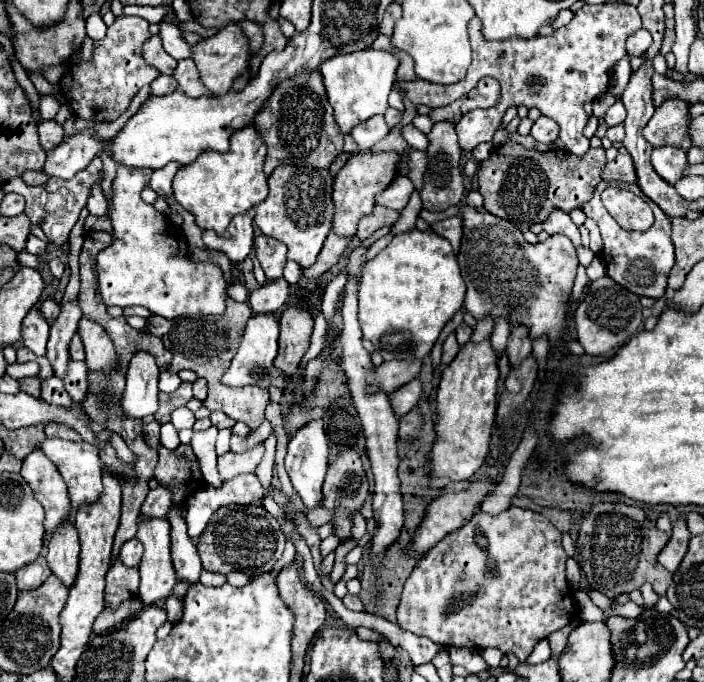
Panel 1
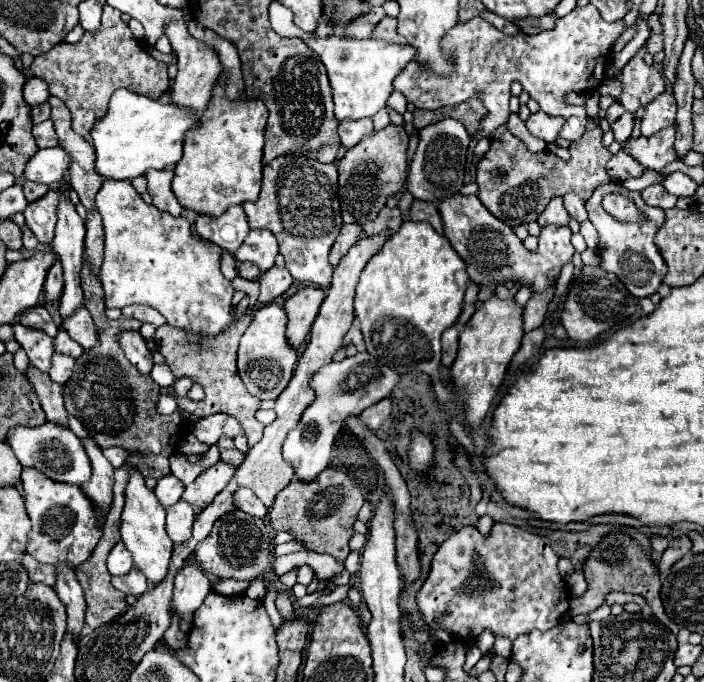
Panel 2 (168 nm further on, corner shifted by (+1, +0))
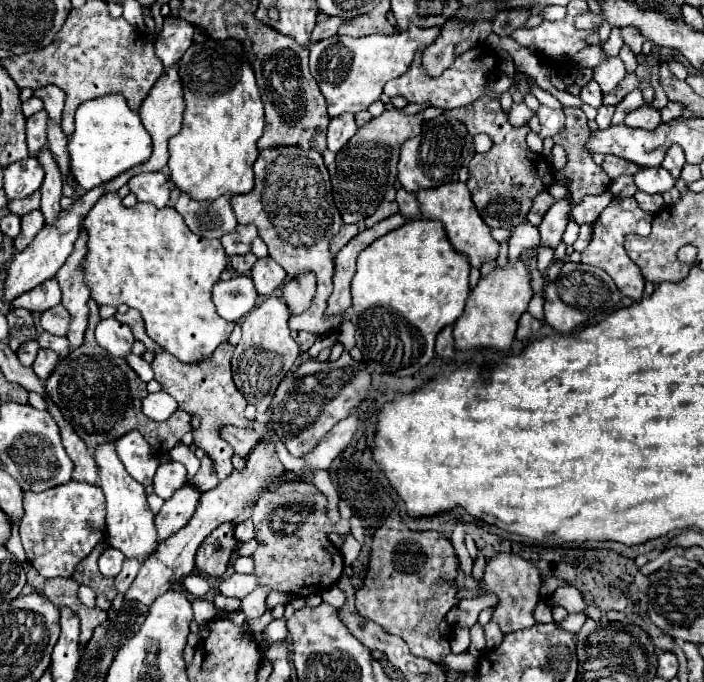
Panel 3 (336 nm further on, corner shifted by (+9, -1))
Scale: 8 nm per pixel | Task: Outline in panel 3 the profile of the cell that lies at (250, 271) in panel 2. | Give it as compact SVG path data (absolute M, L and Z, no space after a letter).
M247 253L247 255L243 255L243 257L233 257L233 259L231 259L231 267L233 267L233 271L235 271L237 275L249 275L249 271L251 271L253 265L255 265L255 261L257 261L257 257L255 257L253 253Z

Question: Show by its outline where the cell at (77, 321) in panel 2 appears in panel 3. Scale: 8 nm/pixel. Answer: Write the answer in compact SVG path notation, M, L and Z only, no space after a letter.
M57 305L53 309L47 309L41 315L41 327L57 337L67 337L69 329L69 311L63 305Z

